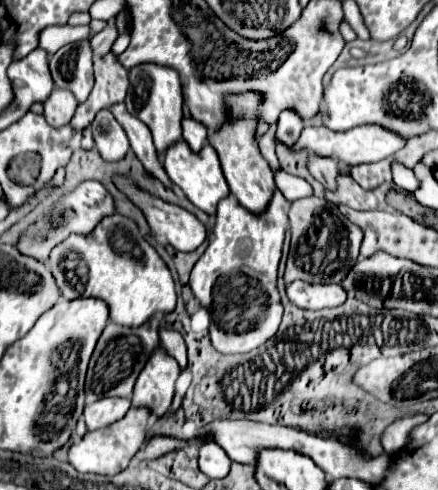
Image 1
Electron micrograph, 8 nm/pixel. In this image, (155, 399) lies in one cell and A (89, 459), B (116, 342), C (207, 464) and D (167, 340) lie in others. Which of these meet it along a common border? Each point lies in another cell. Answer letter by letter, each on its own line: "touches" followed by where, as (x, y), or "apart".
A: touches (145, 407)
B: touches (141, 370)
C: apart
D: touches (172, 356)

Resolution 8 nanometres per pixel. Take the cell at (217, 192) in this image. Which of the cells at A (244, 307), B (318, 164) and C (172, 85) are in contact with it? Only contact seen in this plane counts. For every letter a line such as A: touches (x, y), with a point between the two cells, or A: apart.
A: touches (219, 202)
B: apart
C: touches (169, 145)

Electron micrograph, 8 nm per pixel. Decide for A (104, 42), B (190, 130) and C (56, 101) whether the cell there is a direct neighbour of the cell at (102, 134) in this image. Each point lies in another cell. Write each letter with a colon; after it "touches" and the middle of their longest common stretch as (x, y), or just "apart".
A: touches (96, 113)
B: apart
C: apart

